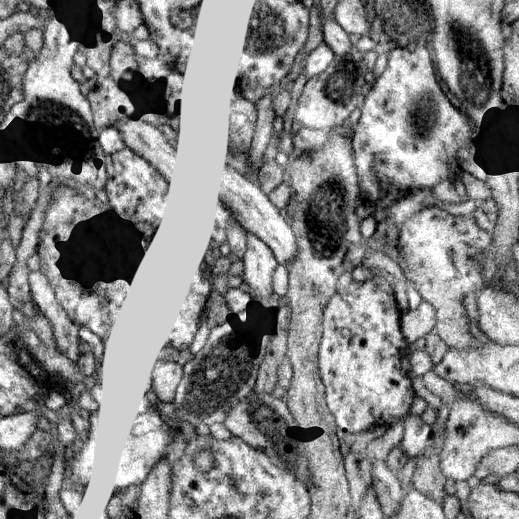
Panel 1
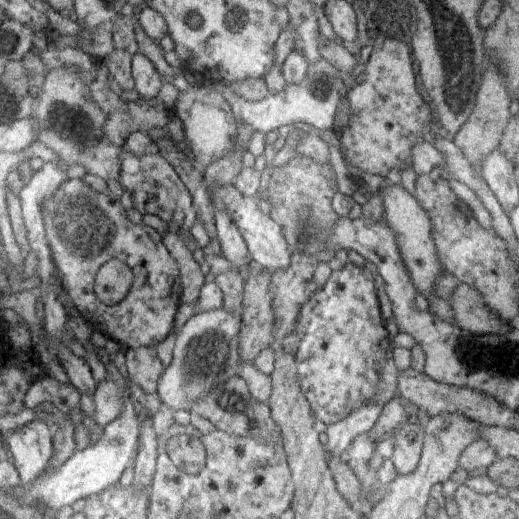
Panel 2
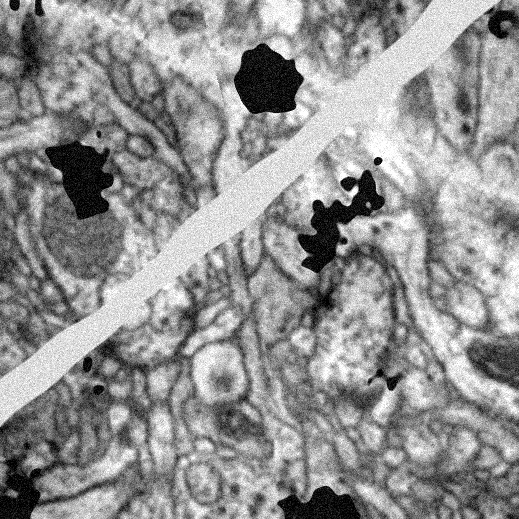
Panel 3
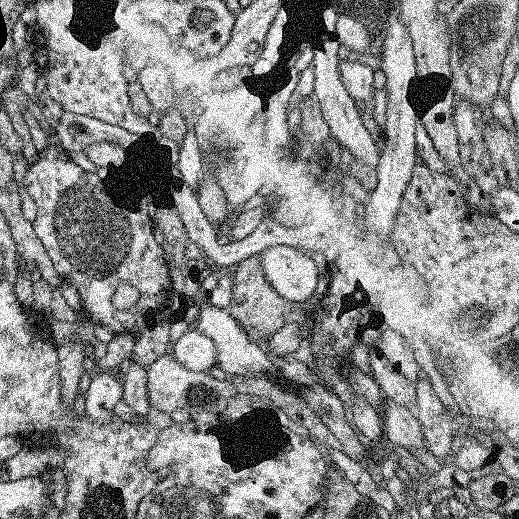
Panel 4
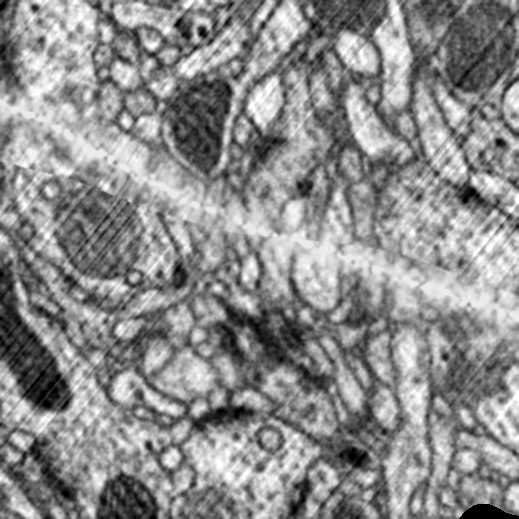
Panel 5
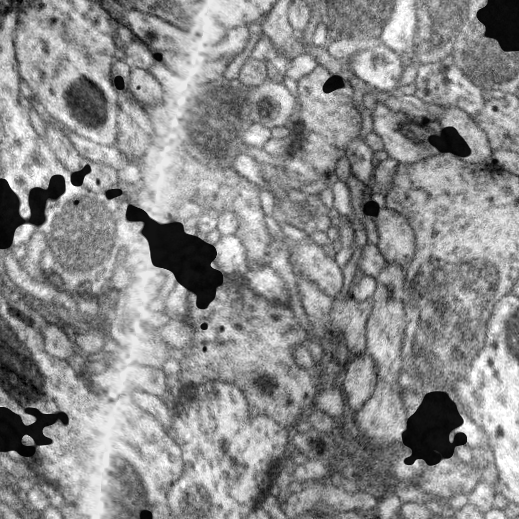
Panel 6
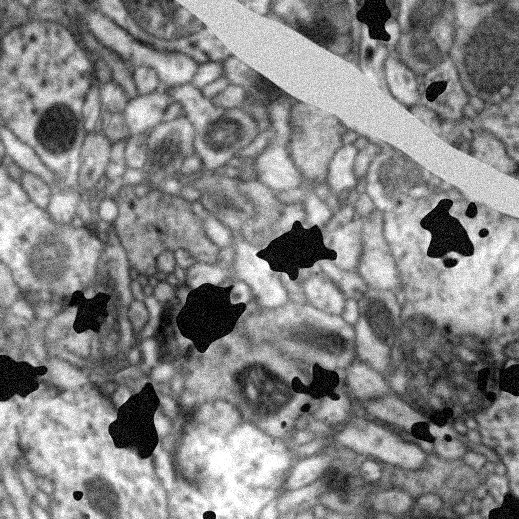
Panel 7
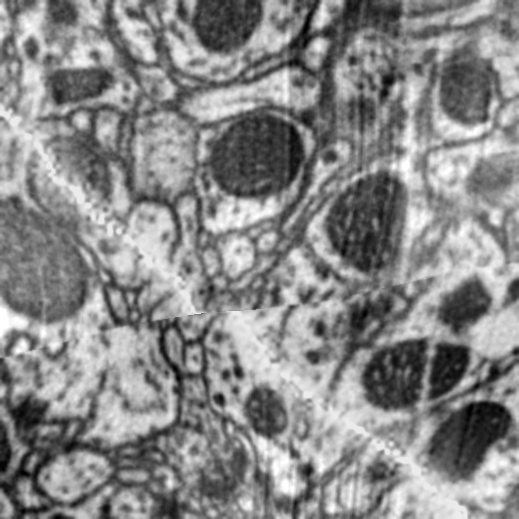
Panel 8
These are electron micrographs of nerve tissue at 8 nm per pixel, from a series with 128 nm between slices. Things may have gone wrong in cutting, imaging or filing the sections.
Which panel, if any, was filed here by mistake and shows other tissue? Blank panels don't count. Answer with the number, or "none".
8

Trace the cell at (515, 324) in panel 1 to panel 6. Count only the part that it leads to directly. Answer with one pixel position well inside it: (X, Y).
(396, 240)

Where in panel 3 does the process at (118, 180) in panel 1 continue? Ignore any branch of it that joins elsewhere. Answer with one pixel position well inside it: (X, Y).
(161, 189)

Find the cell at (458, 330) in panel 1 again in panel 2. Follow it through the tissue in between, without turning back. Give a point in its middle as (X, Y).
(410, 223)

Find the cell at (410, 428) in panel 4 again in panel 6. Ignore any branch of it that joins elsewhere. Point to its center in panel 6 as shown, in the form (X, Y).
(359, 378)

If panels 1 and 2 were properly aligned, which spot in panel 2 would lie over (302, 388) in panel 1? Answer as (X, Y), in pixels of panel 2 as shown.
(283, 383)

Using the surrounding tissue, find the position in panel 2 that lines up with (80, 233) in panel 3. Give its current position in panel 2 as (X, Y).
(80, 225)

